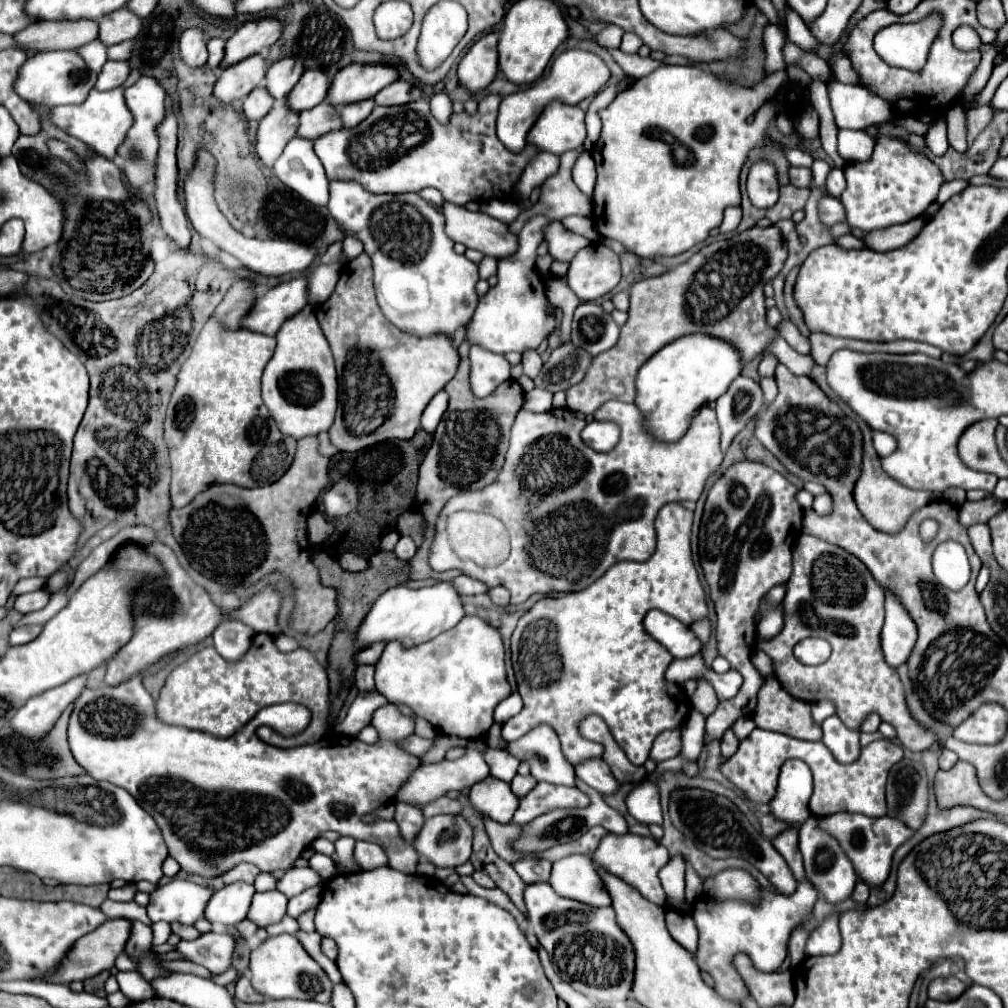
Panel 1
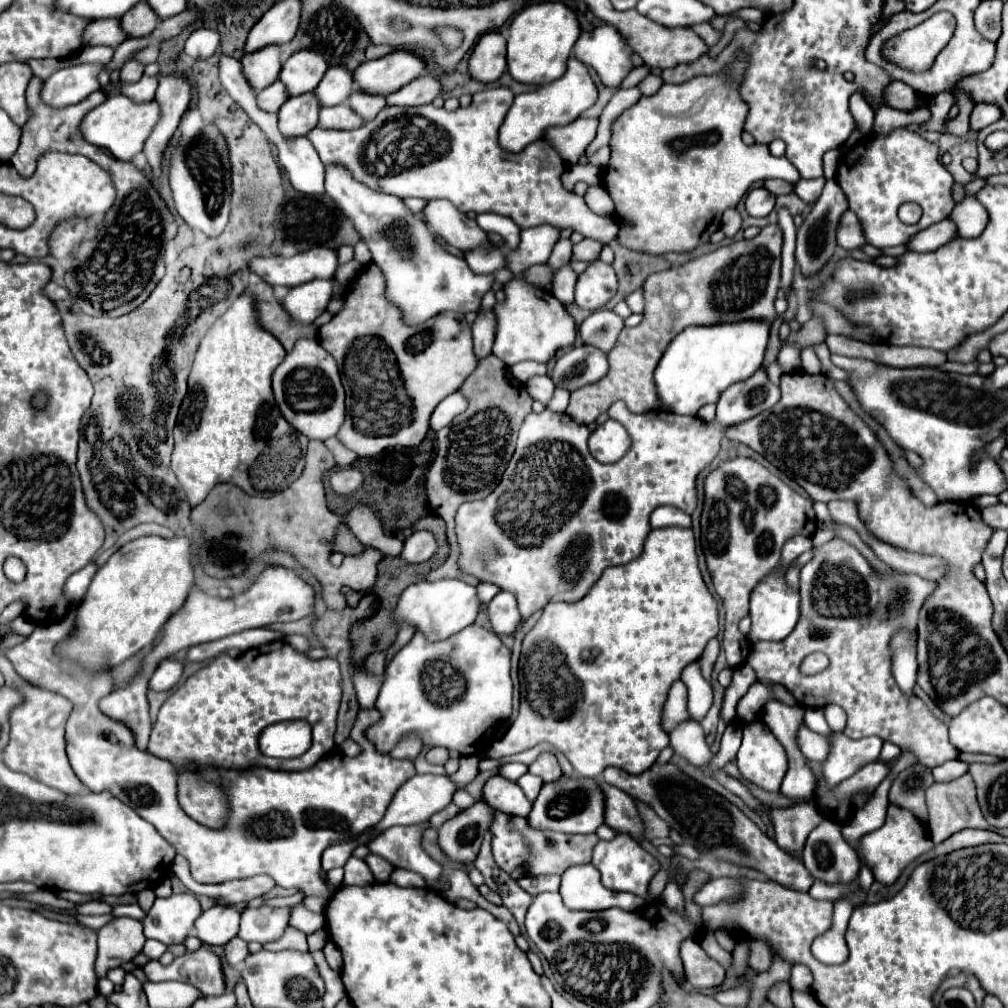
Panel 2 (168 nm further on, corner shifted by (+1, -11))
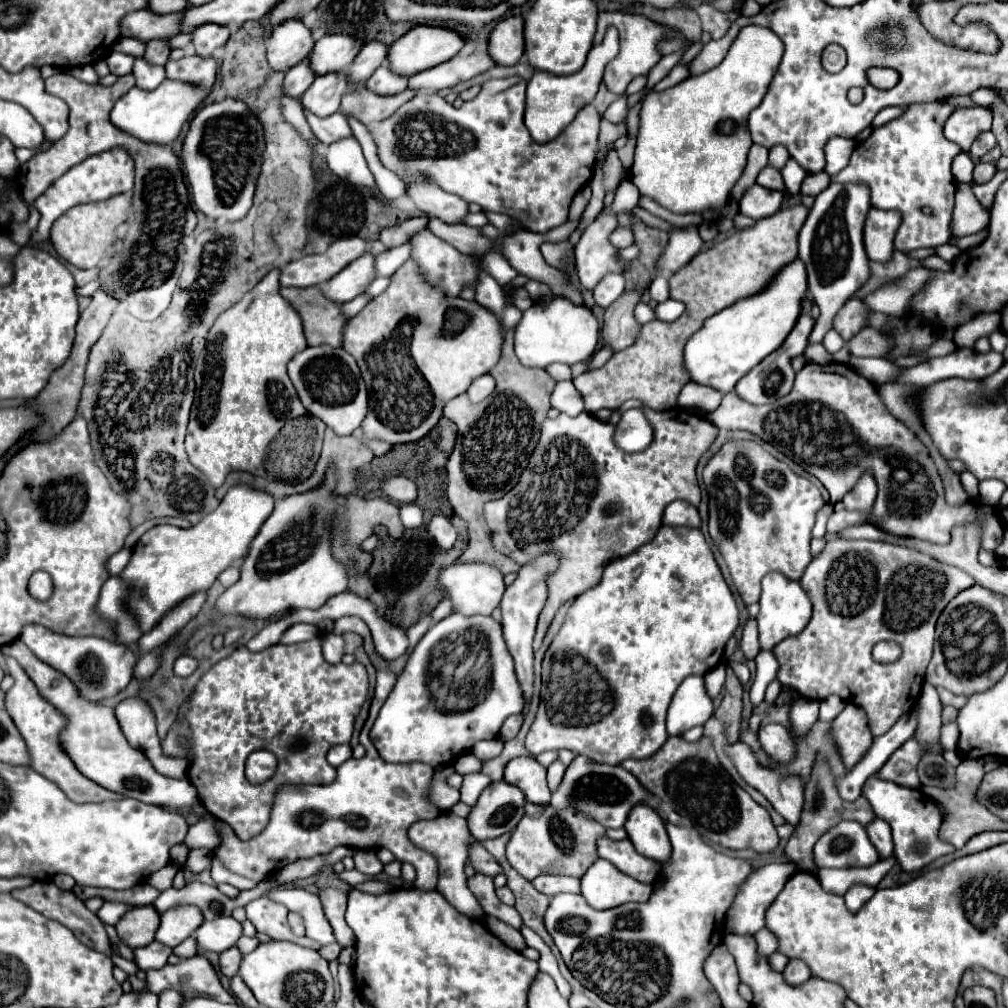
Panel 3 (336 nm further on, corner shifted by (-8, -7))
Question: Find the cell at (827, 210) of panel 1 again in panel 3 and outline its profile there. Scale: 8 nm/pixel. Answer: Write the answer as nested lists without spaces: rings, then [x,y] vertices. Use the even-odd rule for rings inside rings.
[[[872,208],[866,220],[864,244],[870,260],[890,262],[894,252],[894,234],[900,224],[900,214],[894,210]]]

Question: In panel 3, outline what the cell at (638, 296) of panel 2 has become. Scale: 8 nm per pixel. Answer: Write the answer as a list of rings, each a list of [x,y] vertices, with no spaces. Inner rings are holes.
[[[658,274],[654,280],[652,280],[652,284],[650,284],[650,296],[654,298],[654,300],[658,300],[658,302],[664,302],[664,300],[668,300],[670,298],[670,286],[668,286],[668,278],[666,276],[662,276],[662,274]]]

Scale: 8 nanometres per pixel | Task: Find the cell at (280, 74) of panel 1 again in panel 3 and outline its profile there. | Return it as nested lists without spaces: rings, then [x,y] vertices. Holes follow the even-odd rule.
[[[336,34],[336,36],[324,36],[322,40],[316,42],[314,50],[310,52],[310,62],[312,70],[322,76],[328,72],[336,70],[346,70],[354,56],[362,50],[362,40],[356,42],[356,38]]]

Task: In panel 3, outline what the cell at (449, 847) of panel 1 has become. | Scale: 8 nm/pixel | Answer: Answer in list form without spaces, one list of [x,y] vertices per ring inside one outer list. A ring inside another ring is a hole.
[[[504,780],[492,782],[468,816],[468,828],[474,840],[482,842],[514,830],[522,820],[524,806],[526,796],[518,786]]]

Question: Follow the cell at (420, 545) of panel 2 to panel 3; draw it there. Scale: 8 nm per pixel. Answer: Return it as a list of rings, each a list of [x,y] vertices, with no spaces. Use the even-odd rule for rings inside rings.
[[[434,516],[432,522],[428,524],[428,532],[434,536],[436,544],[438,544],[440,548],[444,548],[444,550],[452,548],[452,544],[454,544],[456,538],[458,538],[456,528],[452,526],[450,518],[446,518],[446,516]]]

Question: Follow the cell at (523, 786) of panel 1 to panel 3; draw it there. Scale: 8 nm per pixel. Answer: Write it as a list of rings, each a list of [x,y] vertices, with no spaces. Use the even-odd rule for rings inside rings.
[[[558,760],[548,766],[548,786],[550,786],[550,790],[558,790],[564,772],[566,772],[566,764],[562,764]]]

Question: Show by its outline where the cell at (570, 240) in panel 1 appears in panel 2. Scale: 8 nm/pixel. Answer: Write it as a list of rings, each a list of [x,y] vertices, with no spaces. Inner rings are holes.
[[[581,240],[579,244],[573,244],[573,260],[583,260],[583,262],[591,262],[595,258],[599,258],[603,244],[597,240]]]

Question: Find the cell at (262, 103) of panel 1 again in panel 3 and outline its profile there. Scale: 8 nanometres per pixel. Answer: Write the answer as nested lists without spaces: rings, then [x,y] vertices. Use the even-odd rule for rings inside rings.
[[[304,58],[300,64],[296,64],[294,68],[290,68],[286,72],[286,82],[284,82],[284,92],[290,94],[292,98],[296,96],[302,96],[304,90],[314,82],[316,74],[314,70],[310,68],[310,60]]]

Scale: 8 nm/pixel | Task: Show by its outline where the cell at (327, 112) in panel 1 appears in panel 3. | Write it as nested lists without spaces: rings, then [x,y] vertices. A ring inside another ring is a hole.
[[[410,88],[406,92],[390,96],[390,98],[382,98],[378,94],[370,94],[370,90],[364,90],[360,94],[348,92],[342,98],[342,112],[344,114],[354,114],[364,124],[370,124],[370,122],[384,120],[386,116],[394,114],[404,102],[408,102],[416,94],[418,92],[414,92]]]

